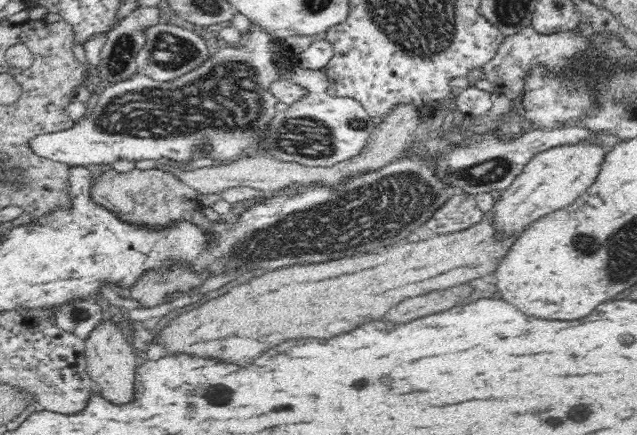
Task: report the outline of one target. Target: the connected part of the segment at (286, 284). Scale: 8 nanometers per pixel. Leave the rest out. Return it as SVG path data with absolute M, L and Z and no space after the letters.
M484 216L478 224L464 231L436 236L434 239L408 242L396 247L387 246L381 251L370 252L360 257L346 257L318 265L296 265L270 273L259 273L248 277L232 291L204 303L202 307L192 309L180 317L174 317L174 321L168 321L152 337L150 343L160 345L162 349L166 349L166 353L172 355L210 357L244 367L244 363L250 365L260 353L268 351L270 347L282 341L298 337L330 339L334 335L342 335L350 329L356 329L356 325L378 321L390 307L398 305L406 297L417 297L424 293L452 288L482 275L492 274L505 251L512 247L514 239L516 237L513 236L504 242L494 240L493 225L489 222L489 216Z

